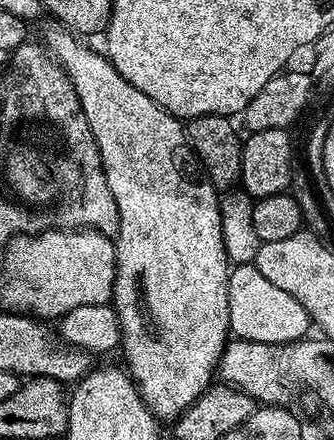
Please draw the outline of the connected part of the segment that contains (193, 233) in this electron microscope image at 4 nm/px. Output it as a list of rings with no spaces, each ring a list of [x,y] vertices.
[[[52,21],[44,31],[43,46],[49,55],[60,64],[60,68],[70,77],[74,85],[74,93],[82,105],[82,113],[86,117],[86,125],[90,125],[90,133],[94,133],[96,147],[100,150],[100,160],[106,173],[106,181],[110,185],[110,193],[118,205],[118,217],[120,218],[120,228],[114,236],[116,245],[116,284],[113,287],[114,308],[117,317],[120,319],[120,334],[122,336],[122,350],[124,349],[124,359],[128,362],[127,368],[131,371],[132,382],[136,384],[140,396],[144,399],[144,404],[152,410],[153,415],[161,421],[175,421],[180,418],[180,414],[196,400],[203,391],[208,390],[217,374],[220,358],[224,352],[224,346],[230,341],[228,330],[228,298],[226,297],[226,285],[228,284],[228,272],[230,264],[226,257],[226,251],[222,245],[222,227],[220,225],[220,201],[217,188],[213,187],[206,178],[199,159],[192,151],[192,146],[188,144],[186,127],[176,116],[171,115],[166,109],[159,107],[142,89],[134,89],[118,69],[108,60],[107,54],[95,51],[92,47],[87,47],[87,42],[81,41],[73,32],[69,31],[64,24]]]

